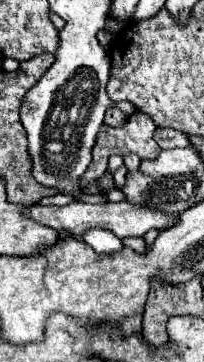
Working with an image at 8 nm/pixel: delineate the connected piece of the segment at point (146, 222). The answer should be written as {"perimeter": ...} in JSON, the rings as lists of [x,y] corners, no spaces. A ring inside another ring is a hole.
{"perimeter":[[[72,202],[66,206],[42,206],[34,204],[24,212],[26,218],[40,222],[48,228],[54,228],[56,232],[68,232],[74,238],[80,238],[84,232],[92,228],[104,228],[114,232],[120,240],[128,236],[144,236],[152,228],[168,228],[178,222],[178,216],[172,214],[162,214],[158,210],[148,210],[148,208],[138,208],[128,202],[104,202],[104,204],[82,204],[82,202]]]}

